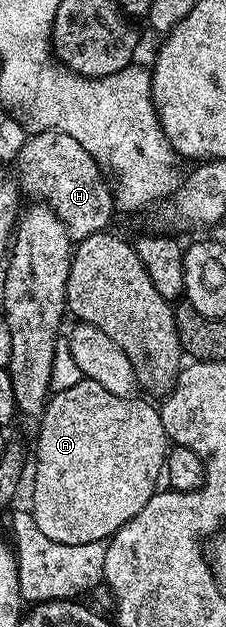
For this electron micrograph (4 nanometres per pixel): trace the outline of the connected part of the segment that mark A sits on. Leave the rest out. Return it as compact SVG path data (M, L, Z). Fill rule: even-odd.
M84 379L75 383L75 387L67 387L67 391L59 391L50 396L45 407L45 414L39 419L41 430L37 433L37 470L33 473L33 505L31 505L31 512L35 523L38 524L39 531L47 535L49 539L65 544L108 542L109 538L118 533L127 522L135 519L135 515L139 515L139 511L143 511L143 507L147 507L147 499L151 499L153 494L158 492L157 480L159 482L162 480L165 455L171 448L171 442L163 427L160 408L156 404L148 405L139 398L140 396L137 395L131 397L111 395L111 391L107 391L107 387L99 387L99 383Z

